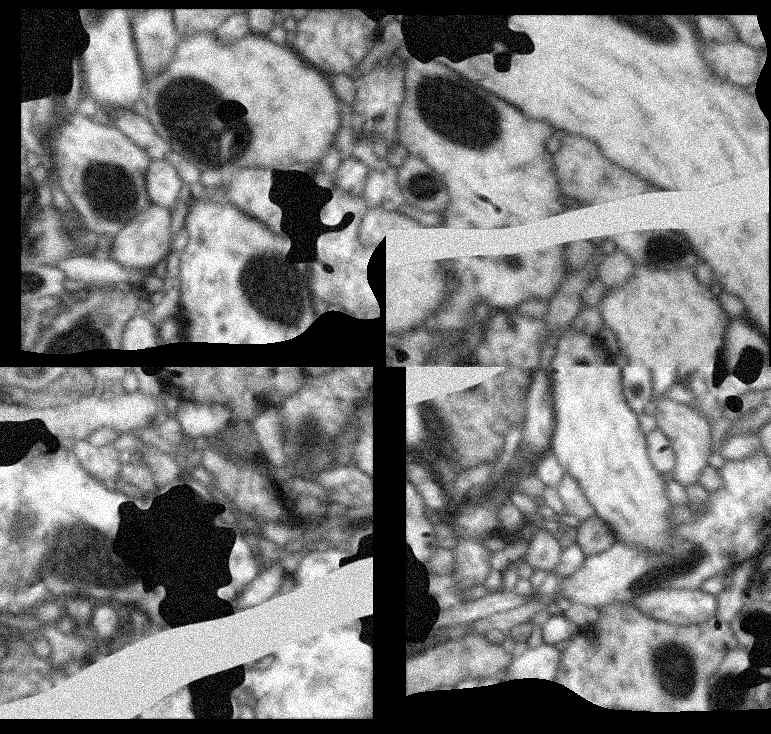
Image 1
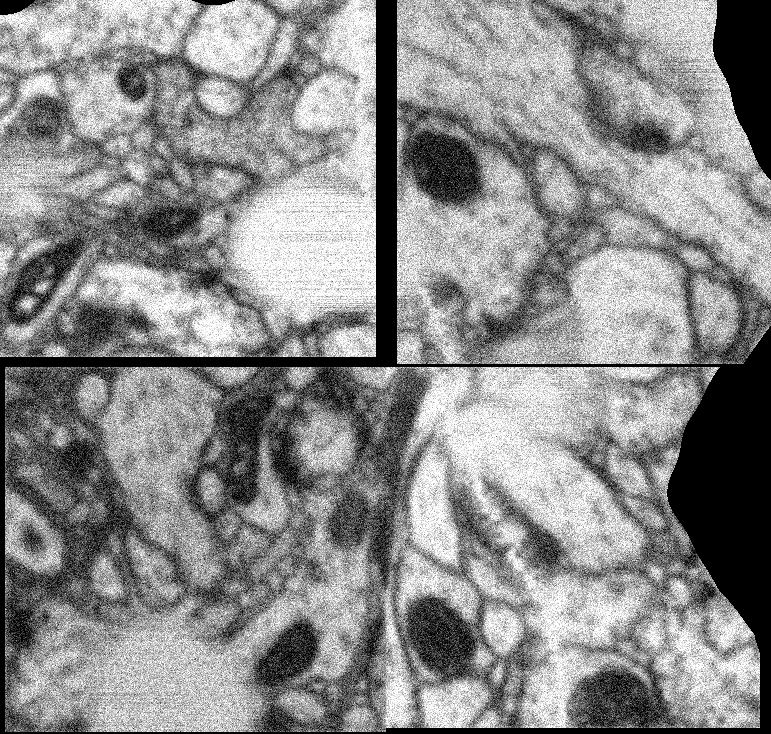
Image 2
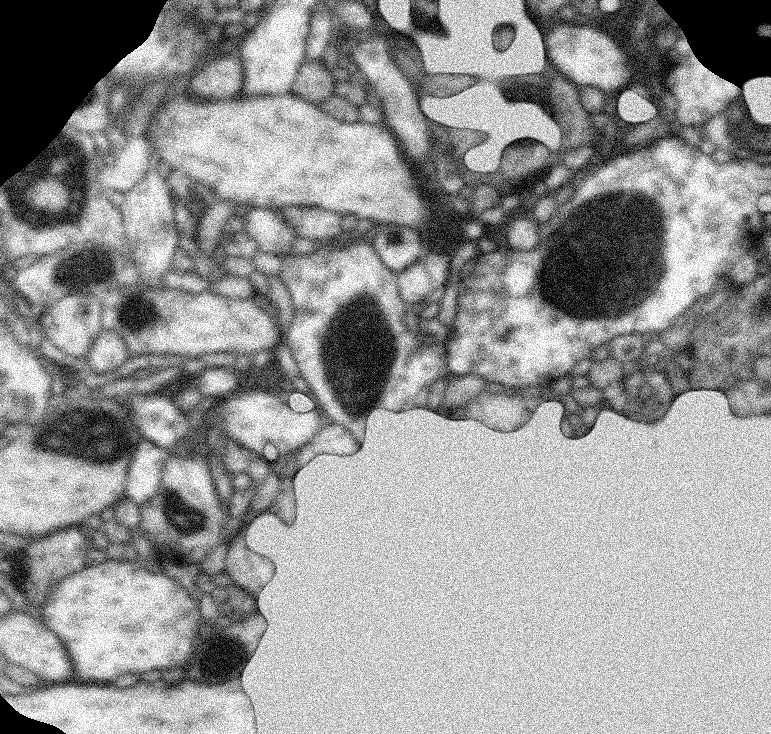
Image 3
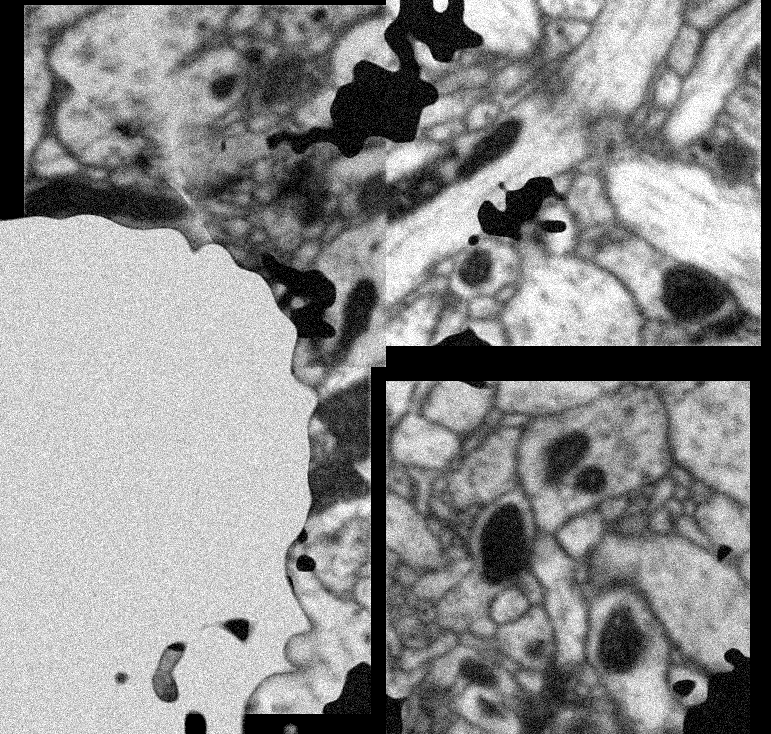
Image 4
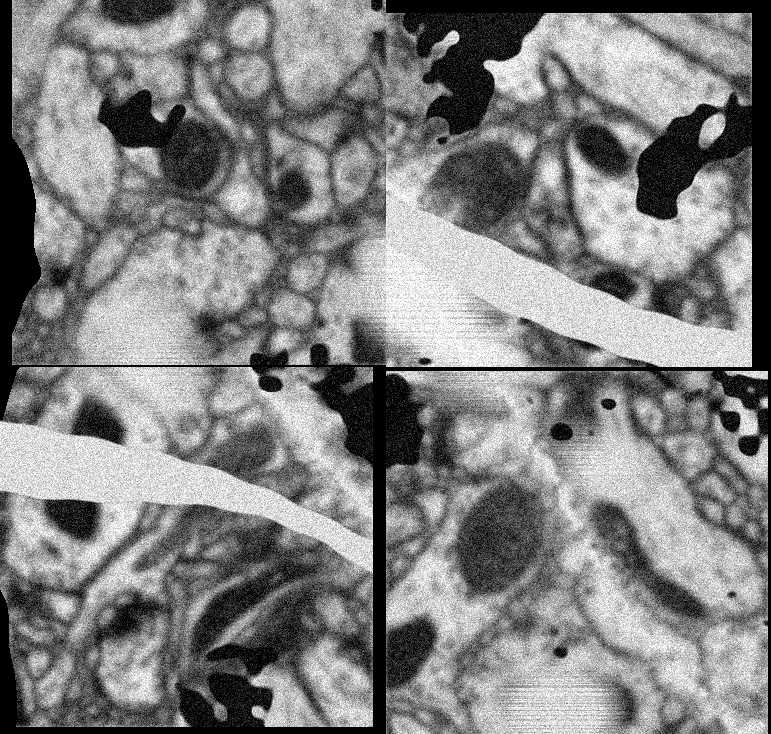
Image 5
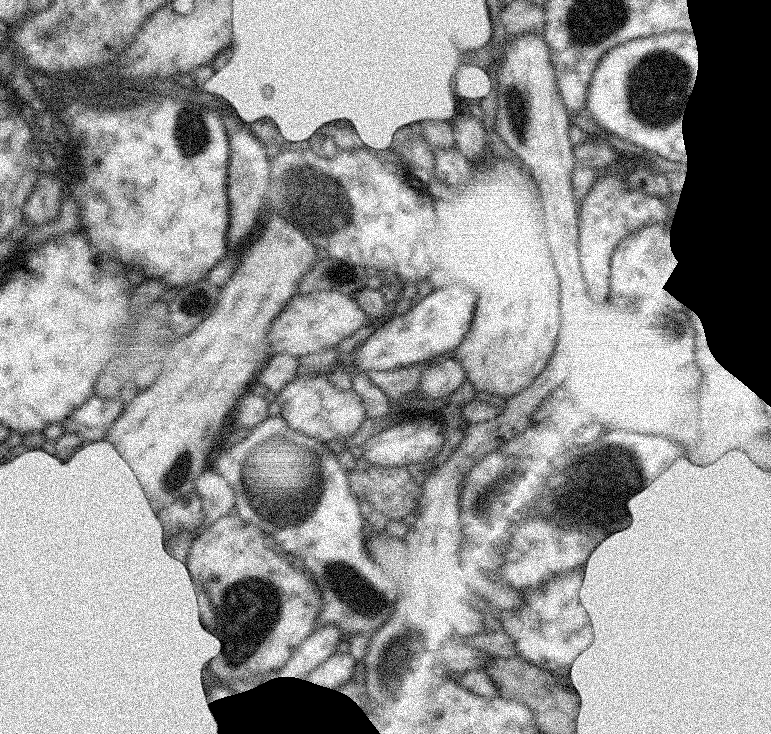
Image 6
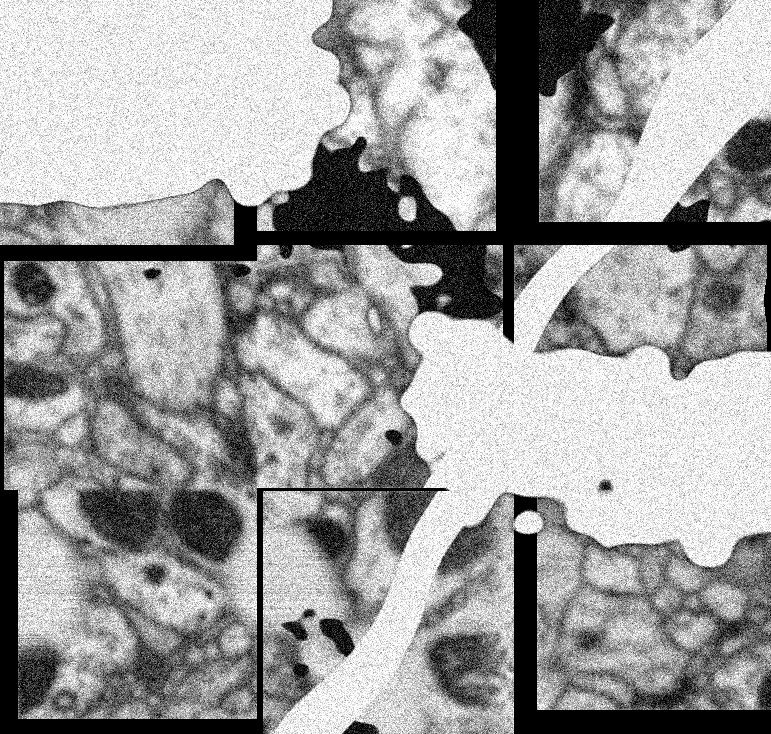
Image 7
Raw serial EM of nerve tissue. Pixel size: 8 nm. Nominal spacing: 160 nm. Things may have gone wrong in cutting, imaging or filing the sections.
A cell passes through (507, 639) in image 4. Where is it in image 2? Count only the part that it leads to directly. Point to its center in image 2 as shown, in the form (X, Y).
(443, 711)

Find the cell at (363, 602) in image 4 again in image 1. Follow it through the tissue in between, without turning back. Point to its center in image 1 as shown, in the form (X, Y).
(690, 435)

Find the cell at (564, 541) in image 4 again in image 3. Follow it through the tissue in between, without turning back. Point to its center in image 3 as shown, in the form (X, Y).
(142, 478)

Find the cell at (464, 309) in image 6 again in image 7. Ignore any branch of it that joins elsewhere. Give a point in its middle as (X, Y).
(329, 388)

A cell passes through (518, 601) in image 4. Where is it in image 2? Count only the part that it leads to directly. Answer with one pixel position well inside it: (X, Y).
(500, 631)

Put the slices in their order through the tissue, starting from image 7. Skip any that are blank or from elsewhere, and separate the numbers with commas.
7, 6, 5, 2, 1, 3, 4

